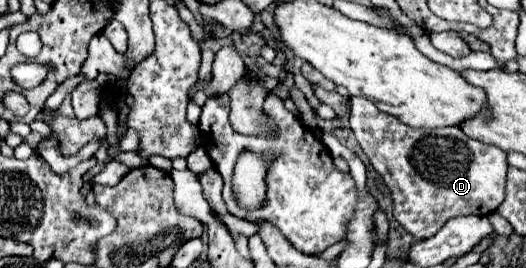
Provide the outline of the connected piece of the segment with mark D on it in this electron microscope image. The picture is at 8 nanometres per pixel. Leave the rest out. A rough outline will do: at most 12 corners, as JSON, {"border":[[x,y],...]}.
{"border":[[364,97],[350,129],[394,219],[428,239],[504,201],[506,153]]}

